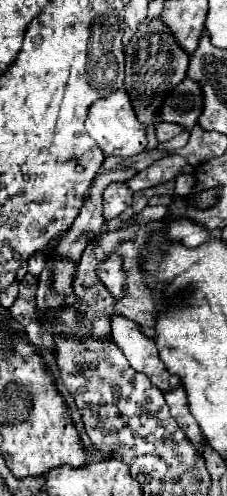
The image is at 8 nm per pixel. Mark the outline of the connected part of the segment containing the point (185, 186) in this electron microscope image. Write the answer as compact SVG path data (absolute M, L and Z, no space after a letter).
M181 174L175 180L175 194L178 197L188 195L195 186L195 177L193 174Z

